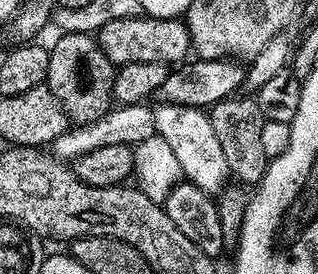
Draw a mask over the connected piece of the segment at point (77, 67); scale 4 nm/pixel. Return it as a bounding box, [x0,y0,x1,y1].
[45,33,116,124]

